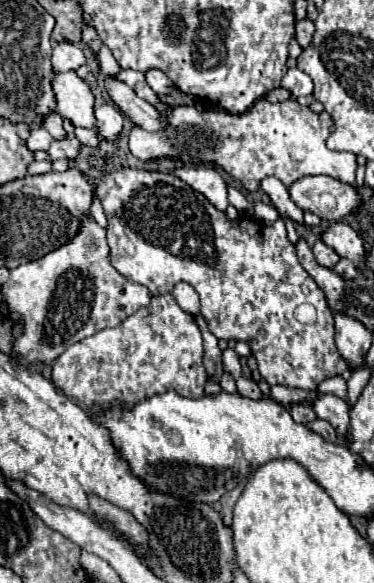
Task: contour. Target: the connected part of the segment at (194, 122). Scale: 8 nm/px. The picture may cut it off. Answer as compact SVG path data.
M261 98L243 114L229 114L225 110L197 112L195 106L177 106L171 108L171 116L165 118L167 130L159 134L133 126L129 136L133 156L141 160L167 156L181 162L213 162L229 172L247 192L259 190L265 176L277 176L289 186L303 176L325 174L355 186L357 156L353 152L335 152L325 146L325 140L333 132L333 118L325 110L317 114L297 100L271 104Z

